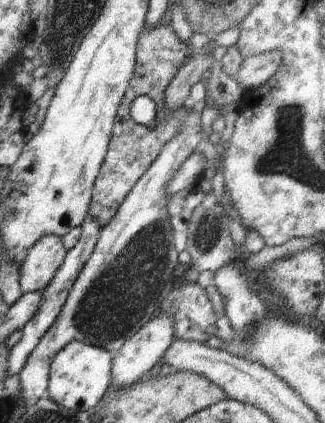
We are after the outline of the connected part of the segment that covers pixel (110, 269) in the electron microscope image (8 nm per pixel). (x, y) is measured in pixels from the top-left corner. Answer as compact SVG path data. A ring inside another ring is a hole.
M189 111L188 119L183 122L181 132L164 146L152 165L124 198L114 217L99 231L96 247L73 283L67 300L61 307L60 315L56 316L48 331L41 335L40 341L17 373L27 407L34 405L39 399L48 397L51 361L68 343L76 340L101 347L112 353L119 350L125 341L130 339L147 321L161 313L163 299L167 296L168 288L181 268L177 260L178 252L173 244L171 223L167 212L169 202L167 185L174 179L176 172L189 155L195 152L202 137L201 115Z

